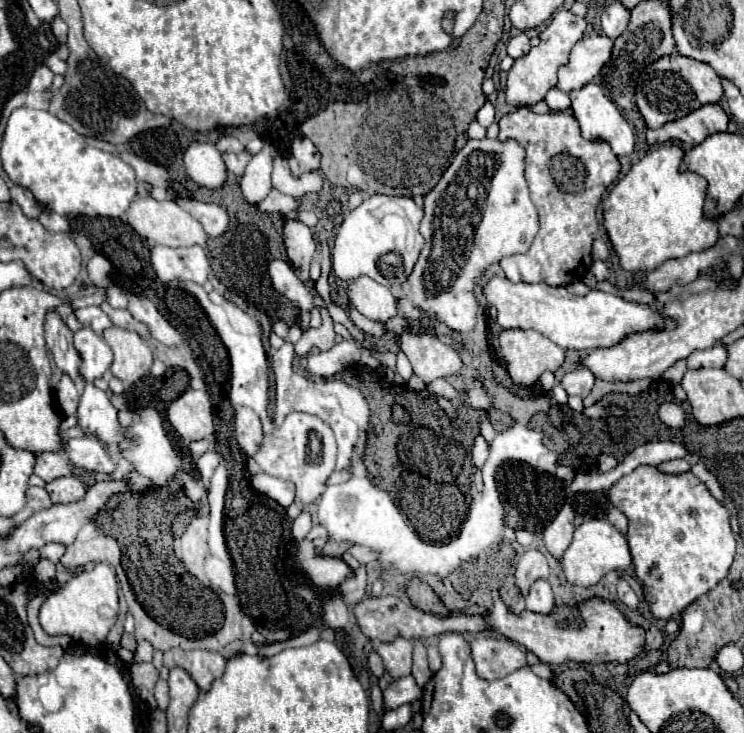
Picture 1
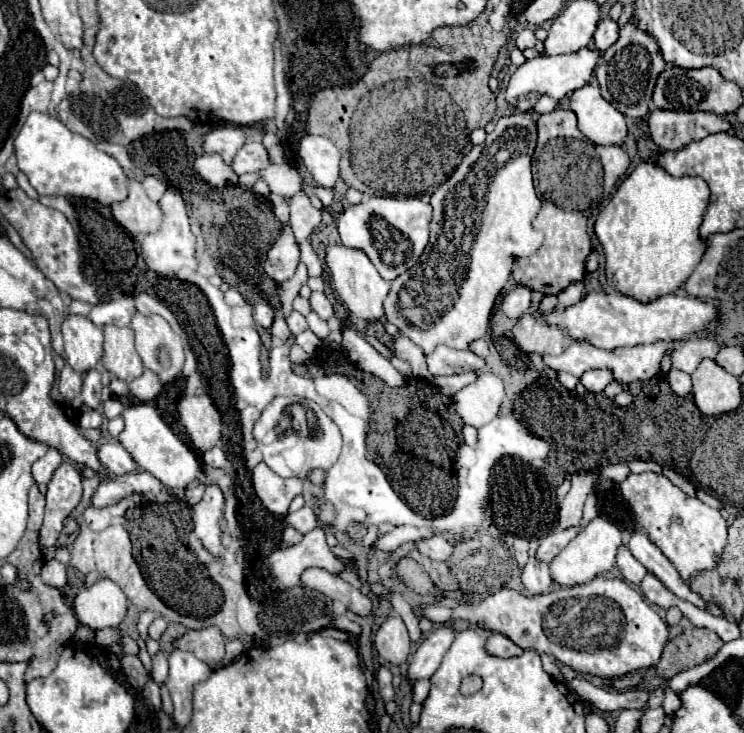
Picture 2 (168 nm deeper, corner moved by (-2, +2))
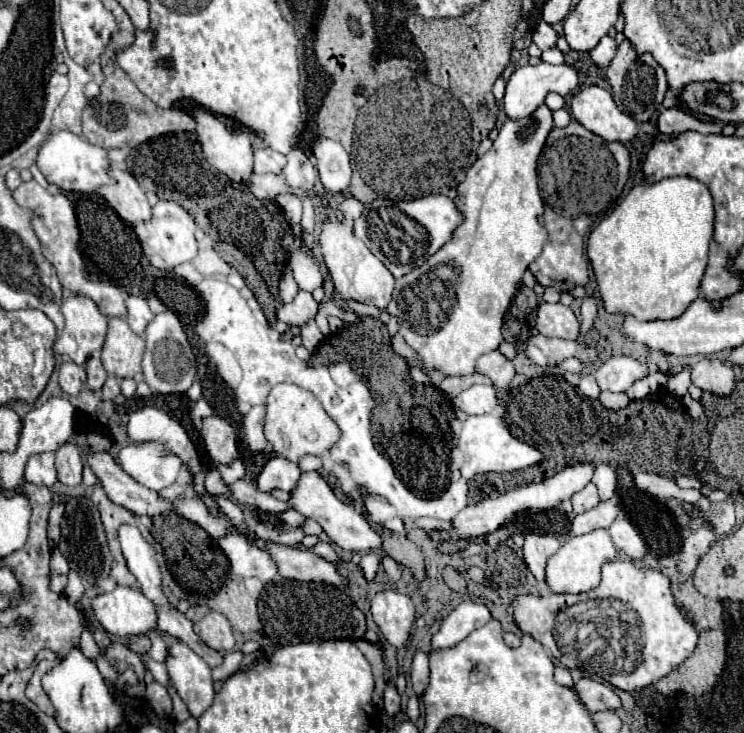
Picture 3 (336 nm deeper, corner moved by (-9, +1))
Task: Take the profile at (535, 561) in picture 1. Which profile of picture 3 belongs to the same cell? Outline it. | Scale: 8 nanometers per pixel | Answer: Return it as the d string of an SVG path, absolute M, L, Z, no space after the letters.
M613 495L607 501L599 501L593 509L589 509L587 513L581 513L573 519L573 527L571 527L571 535L583 535L589 533L593 529L607 529L613 519L619 515L621 507L619 507L619 495Z

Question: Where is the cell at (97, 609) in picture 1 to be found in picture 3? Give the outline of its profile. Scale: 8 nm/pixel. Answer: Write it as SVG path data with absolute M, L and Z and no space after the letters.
M119 585L115 591L111 593L103 593L99 597L95 597L91 601L91 607L93 607L93 613L95 613L95 619L103 625L103 629L115 637L137 637L137 635L147 635L151 639L151 648L149 655L155 661L165 661L167 657L167 643L163 639L163 635L157 631L157 613L155 613L155 607L153 603L141 593L141 591L135 591L131 587L125 587L125 585Z

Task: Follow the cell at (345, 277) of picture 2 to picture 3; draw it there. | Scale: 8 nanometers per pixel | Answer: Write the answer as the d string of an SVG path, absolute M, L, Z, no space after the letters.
M325 217L321 223L319 245L321 245L325 265L329 269L331 281L345 301L355 299L359 303L367 303L377 309L385 309L389 305L393 285L395 285L391 271L367 249L367 245L361 239L357 239L353 235L353 229L347 227L347 223L343 223L339 219Z

